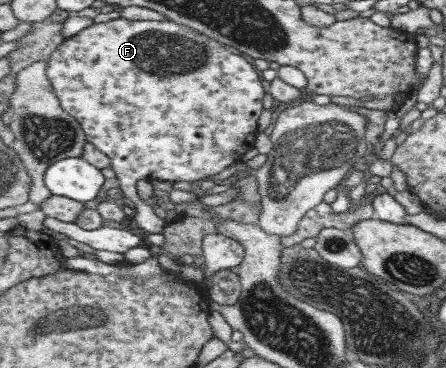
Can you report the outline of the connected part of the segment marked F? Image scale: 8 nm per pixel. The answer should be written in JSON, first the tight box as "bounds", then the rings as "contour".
{"bounds":[46,18,264,233],"contour":[[[122,18],[104,21],[104,23],[94,23],[86,29],[78,31],[76,35],[63,41],[52,51],[46,63],[46,78],[52,86],[54,95],[58,98],[60,107],[68,112],[80,125],[86,142],[90,143],[96,150],[102,152],[109,159],[109,167],[115,173],[118,180],[123,199],[135,208],[132,222],[146,233],[162,233],[166,225],[164,219],[158,218],[150,206],[144,205],[138,198],[136,182],[141,179],[158,179],[158,181],[196,181],[206,179],[210,175],[216,175],[224,171],[231,163],[238,162],[248,149],[252,149],[257,134],[256,120],[262,111],[262,96],[264,89],[258,79],[258,73],[252,65],[242,55],[229,47],[224,47],[214,39],[206,37],[188,27],[164,20],[126,20]]]}

